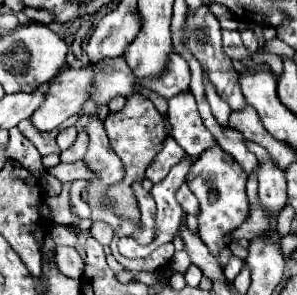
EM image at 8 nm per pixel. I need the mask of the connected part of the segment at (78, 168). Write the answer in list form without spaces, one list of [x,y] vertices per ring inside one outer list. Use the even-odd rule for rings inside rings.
[[[73,162],[73,164],[59,164],[55,168],[49,170],[49,174],[53,174],[55,178],[59,178],[63,184],[67,182],[75,182],[75,180],[90,180],[95,178],[96,174],[87,170],[87,166],[83,162]]]

